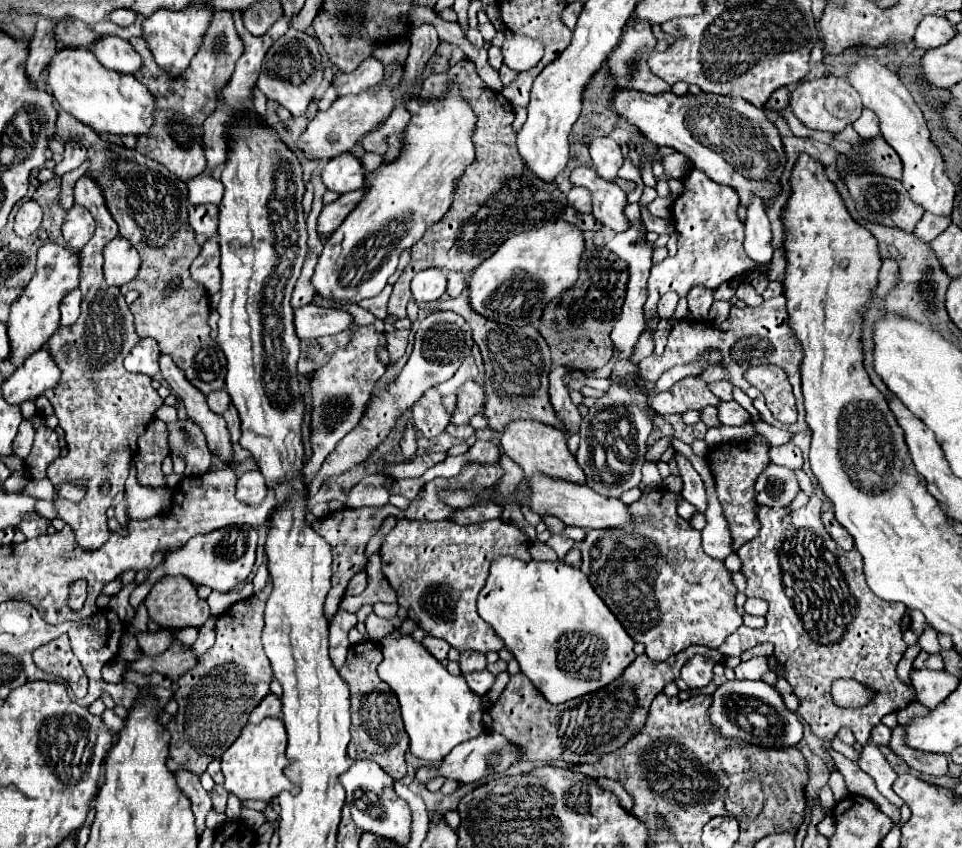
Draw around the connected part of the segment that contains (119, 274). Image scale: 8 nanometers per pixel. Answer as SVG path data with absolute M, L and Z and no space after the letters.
M117 235L111 243L105 245L103 257L105 257L103 273L105 273L105 281L109 285L121 287L137 277L139 267L141 267L141 257L131 247L131 243L127 239L123 239L121 235Z

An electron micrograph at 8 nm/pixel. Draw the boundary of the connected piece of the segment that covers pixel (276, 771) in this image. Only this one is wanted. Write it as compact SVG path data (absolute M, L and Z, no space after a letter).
M269 717L257 725L247 723L247 727L233 741L233 745L221 755L225 789L239 799L263 799L263 801L277 797L279 791L291 791L293 785L283 773L283 769L287 767L285 749L287 739L285 739L285 723L281 723L281 717L277 719Z

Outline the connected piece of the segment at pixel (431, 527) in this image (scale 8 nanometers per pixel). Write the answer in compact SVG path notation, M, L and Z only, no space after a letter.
M401 519L385 537L381 549L383 573L399 595L399 605L409 609L409 617L429 635L445 639L459 651L501 651L505 645L497 633L477 615L477 595L483 589L491 561L501 555L531 561L529 539L513 523L501 519L459 525L451 519L417 521Z

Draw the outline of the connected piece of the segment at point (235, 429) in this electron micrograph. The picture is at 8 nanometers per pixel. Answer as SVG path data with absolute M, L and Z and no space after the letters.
M231 405L231 407L223 413L223 419L227 421L227 427L229 427L229 433L231 433L231 441L233 441L233 443L237 443L237 441L239 441L239 435L241 435L241 431L239 431L241 421L239 421L237 409Z

